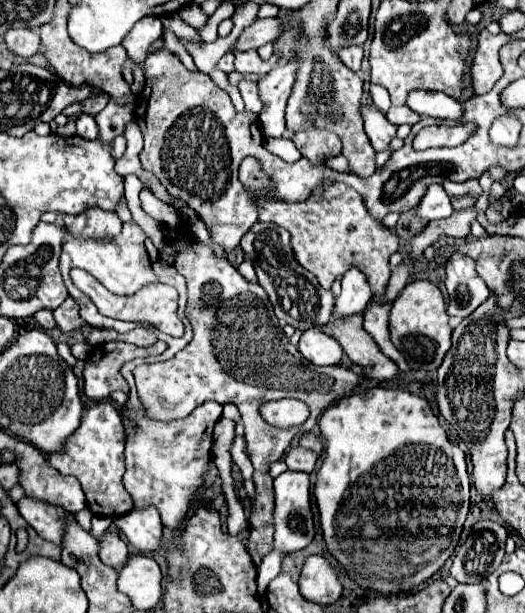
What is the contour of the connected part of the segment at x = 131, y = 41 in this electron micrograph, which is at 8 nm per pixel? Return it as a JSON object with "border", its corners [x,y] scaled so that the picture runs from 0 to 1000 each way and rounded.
{"border":[[[269,29],[269,36],[261,36],[230,69],[238,75],[246,95],[272,108],[288,72],[299,62],[307,62],[307,49],[310,49],[310,39],[303,29]]]}

